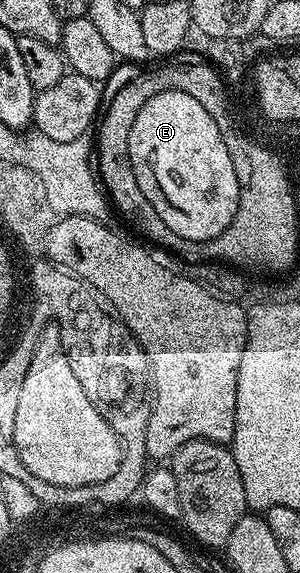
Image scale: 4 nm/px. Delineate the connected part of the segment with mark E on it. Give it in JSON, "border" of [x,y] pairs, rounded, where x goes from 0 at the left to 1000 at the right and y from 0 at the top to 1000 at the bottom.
{"border":[[[540,159],[527,166],[513,166],[513,173],[500,173],[487,180],[487,187],[473,187],[473,194],[453,197],[447,222],[433,222],[433,284],[447,291],[447,312],[460,312],[460,326],[473,326],[473,340],[487,340],[487,347],[500,347],[513,368],[527,368],[530,379],[537,379],[540,389],[553,389],[553,396],[567,396],[567,403],[580,410],[637,421],[697,421],[740,410],[740,403],[753,403],[753,396],[767,396],[767,389],[793,368],[793,347],[807,325],[780,284],[767,277],[767,264],[753,264],[737,213],[717,211],[700,201],[700,194],[687,194],[687,187],[673,187],[673,180],[660,180],[660,173],[647,173],[647,166],[620,166],[620,159]]]}

